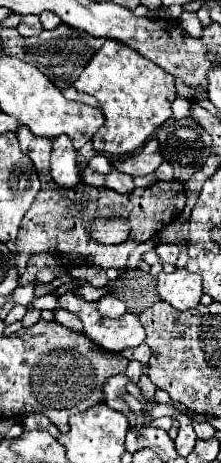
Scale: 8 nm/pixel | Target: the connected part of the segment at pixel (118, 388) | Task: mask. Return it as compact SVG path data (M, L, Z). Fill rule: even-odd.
M116 374L116 376L108 378L108 382L104 384L104 402L106 402L110 408L120 410L122 414L126 414L130 426L136 426L136 420L134 420L132 412L128 410L128 404L124 402L126 382L128 382L128 376L126 376L126 374Z

